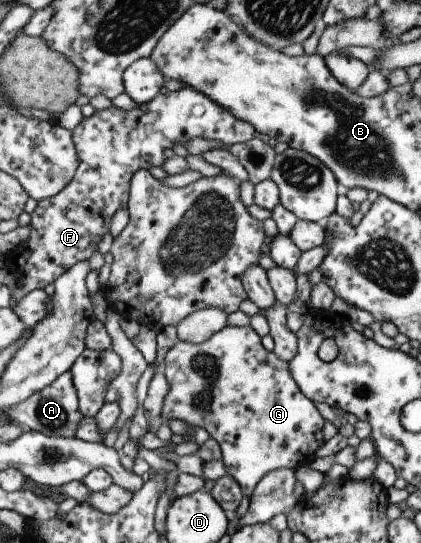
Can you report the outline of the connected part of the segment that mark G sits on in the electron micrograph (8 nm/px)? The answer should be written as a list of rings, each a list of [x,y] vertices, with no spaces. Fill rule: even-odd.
[[[249,325],[223,326],[198,344],[176,342],[163,359],[161,371],[169,386],[161,410],[163,421],[180,419],[187,425],[205,429],[209,438],[218,443],[226,474],[239,484],[243,496],[249,498],[257,482],[268,471],[281,468],[295,471],[301,465],[307,466],[325,442],[320,430],[324,419],[313,402],[299,391],[288,365],[261,346],[260,337]]]

